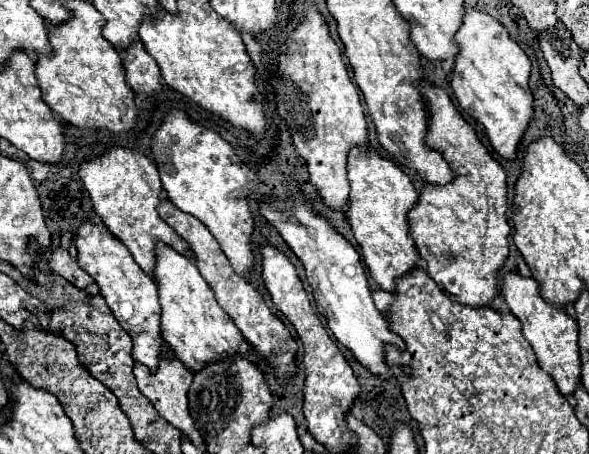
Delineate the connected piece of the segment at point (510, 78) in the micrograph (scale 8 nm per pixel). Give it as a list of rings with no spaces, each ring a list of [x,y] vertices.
[[[465,7],[463,23],[455,33],[455,43],[459,47],[459,53],[453,65],[451,89],[463,111],[485,127],[491,147],[501,157],[513,159],[517,143],[533,115],[529,57],[509,37],[507,29],[497,19],[485,11],[479,11],[477,7]]]

